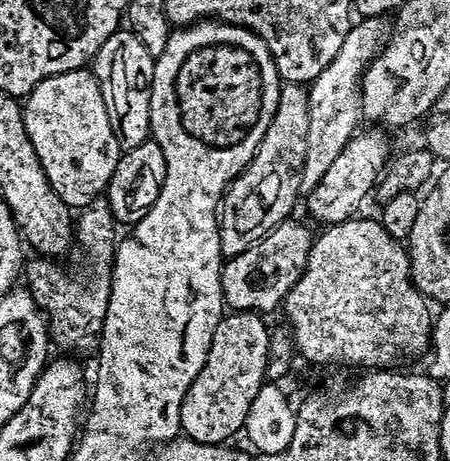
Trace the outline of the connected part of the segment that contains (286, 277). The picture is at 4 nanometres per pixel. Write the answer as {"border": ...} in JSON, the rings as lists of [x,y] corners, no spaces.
{"border":[[[289,216],[279,222],[266,236],[252,242],[250,248],[231,255],[221,265],[222,296],[225,307],[233,310],[255,310],[265,312],[283,303],[284,298],[294,288],[306,268],[306,260],[310,260],[310,248],[314,241],[313,231],[308,231],[309,223],[295,222]]]}

